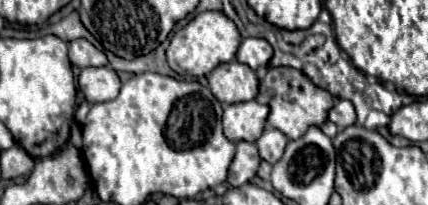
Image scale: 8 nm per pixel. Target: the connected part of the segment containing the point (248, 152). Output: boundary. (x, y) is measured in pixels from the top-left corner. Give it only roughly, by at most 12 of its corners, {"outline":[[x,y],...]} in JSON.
{"outline":[[249,141],[235,143],[227,183],[239,187],[259,169],[259,151]]}

